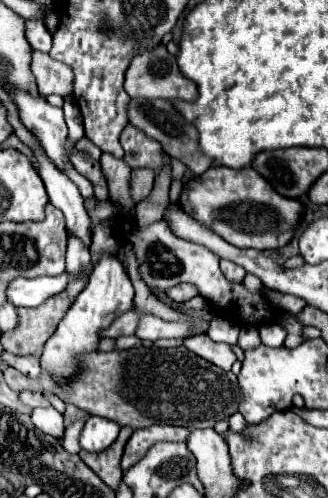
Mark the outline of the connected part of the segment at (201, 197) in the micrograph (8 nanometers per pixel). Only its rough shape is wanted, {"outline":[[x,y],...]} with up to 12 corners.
{"outline":[[210,167],[180,193],[230,245],[284,247],[304,209],[252,167]]}

